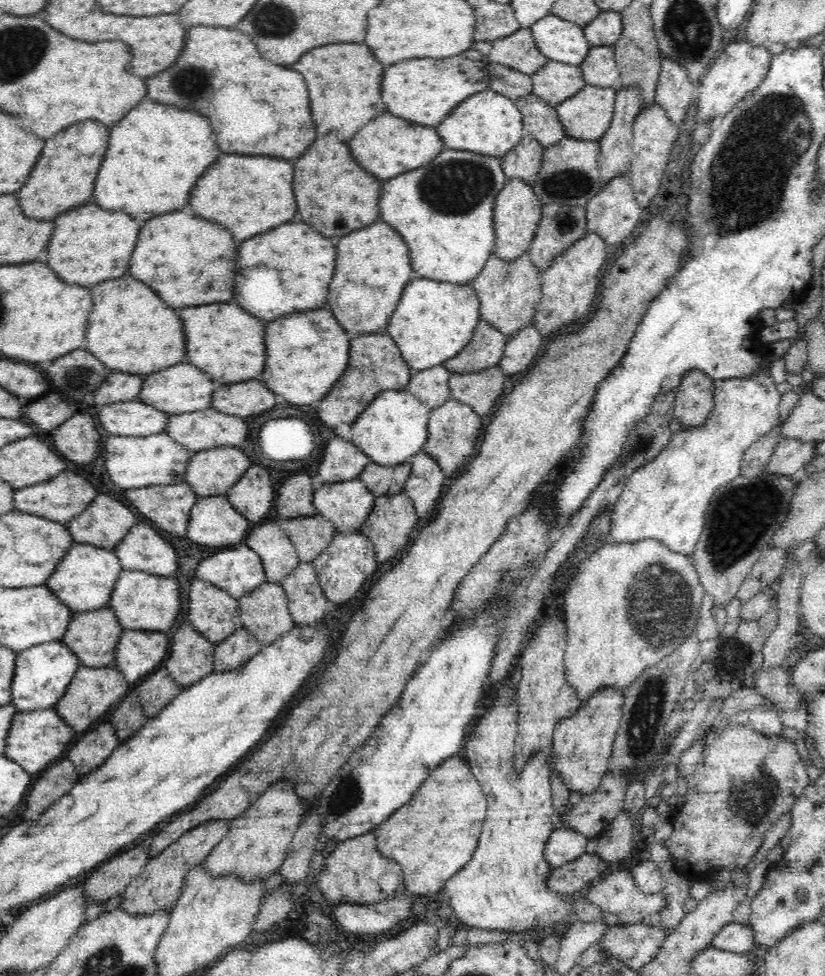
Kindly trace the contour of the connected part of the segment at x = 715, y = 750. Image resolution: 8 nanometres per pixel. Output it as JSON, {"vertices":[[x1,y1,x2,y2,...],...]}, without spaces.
{"vertices":[[728,723,724,728,717,726,708,732,705,738,705,747,701,756,701,761,696,765,695,771,689,776,687,784,687,793,685,795,686,801,681,808,673,811,671,815,672,832,669,837,669,842,666,847,670,854,674,857,674,864,679,871,679,874,685,878,692,878,694,880,694,873,708,872,708,870,716,870,716,868,727,868,734,870,736,868,745,868,745,866,752,860,757,850,764,843,766,834,774,822,776,822,784,813,791,810,797,797,804,794,805,788,809,785,808,773,806,772,806,762,800,757,794,741,784,738,782,735,770,736,760,733,752,726,734,723]]}

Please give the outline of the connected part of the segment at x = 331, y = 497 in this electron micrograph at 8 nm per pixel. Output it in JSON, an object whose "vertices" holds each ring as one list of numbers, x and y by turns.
{"vertices":[[359,479,348,482,334,482,334,484,323,484,320,489,314,490,314,506,318,514,331,520,339,532,357,532,366,522,373,506,375,495,368,490,368,487]]}

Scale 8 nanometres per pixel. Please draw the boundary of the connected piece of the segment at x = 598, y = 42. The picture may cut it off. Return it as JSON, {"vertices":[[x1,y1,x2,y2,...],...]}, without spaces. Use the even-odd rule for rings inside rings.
{"vertices":[[601,11,583,29,592,46,612,46,622,34,622,17,616,11]]}

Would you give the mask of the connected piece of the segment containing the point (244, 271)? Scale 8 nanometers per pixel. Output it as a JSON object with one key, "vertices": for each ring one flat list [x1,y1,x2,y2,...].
{"vertices":[[282,224,240,244,236,262,236,294,232,302,244,306,246,312,264,320,276,320,284,314,326,308,328,284,334,276,334,262,336,246,328,238,312,230,312,226]]}

